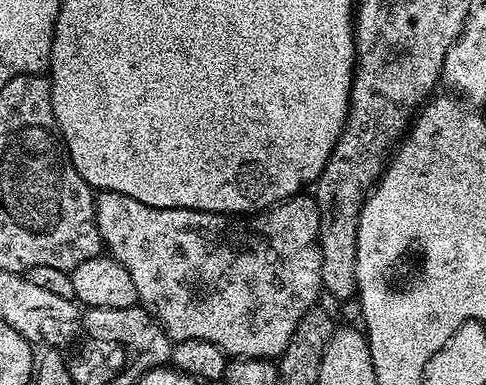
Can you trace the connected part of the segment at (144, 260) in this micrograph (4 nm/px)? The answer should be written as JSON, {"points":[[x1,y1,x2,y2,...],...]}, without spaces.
{"points":[[103,191,96,196,97,224,104,250,131,277,135,284,137,302,144,307,157,323,169,334,170,340,198,339,211,341,211,345,219,345,226,356,239,359,271,359,276,360,287,349,287,341,291,341,291,333,295,333,295,325,311,308,318,306,320,295,323,295,321,286,321,214,317,208,316,198,312,194,302,193,293,195,252,217,234,217,220,215,214,211,192,211,178,207,152,207,143,205,143,201,135,201,135,197,127,197,123,193]]}

